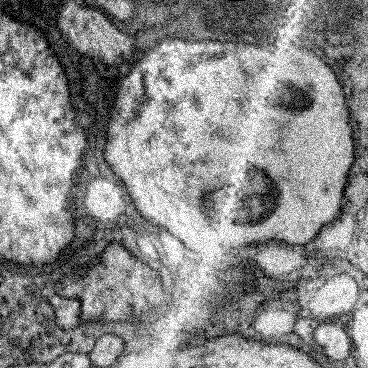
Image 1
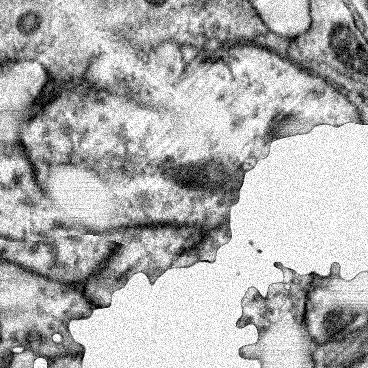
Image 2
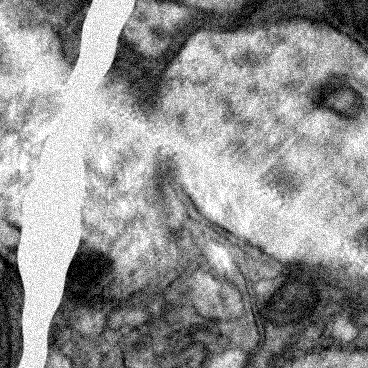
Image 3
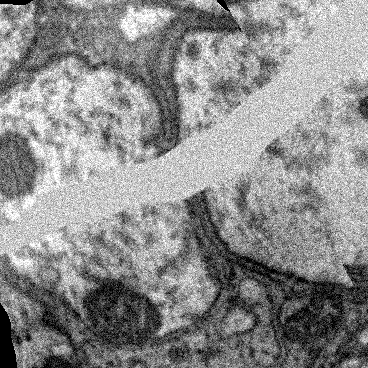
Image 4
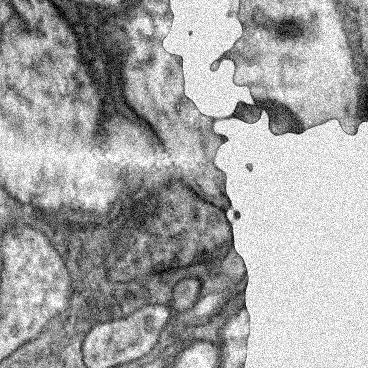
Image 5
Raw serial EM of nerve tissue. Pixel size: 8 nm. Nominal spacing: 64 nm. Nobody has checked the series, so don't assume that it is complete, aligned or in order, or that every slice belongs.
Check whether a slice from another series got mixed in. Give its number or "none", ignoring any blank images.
2

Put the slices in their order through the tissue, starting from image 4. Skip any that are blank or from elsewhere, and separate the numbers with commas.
4, 3, 1, 5

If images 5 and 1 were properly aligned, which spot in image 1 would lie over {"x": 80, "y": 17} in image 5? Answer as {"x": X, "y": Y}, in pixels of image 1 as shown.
{"x": 73, "y": 64}

